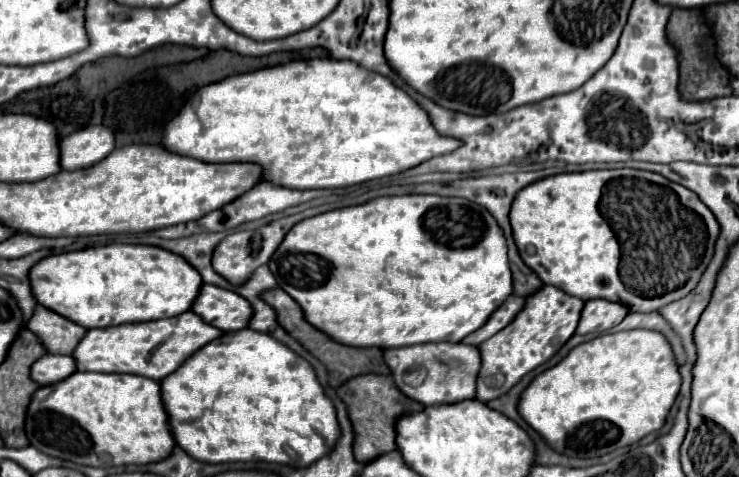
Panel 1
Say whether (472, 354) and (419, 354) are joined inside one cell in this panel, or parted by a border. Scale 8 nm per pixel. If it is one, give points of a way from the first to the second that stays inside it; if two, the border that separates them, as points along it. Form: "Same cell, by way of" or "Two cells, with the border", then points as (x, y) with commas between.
Same cell, by way of (446, 356)

